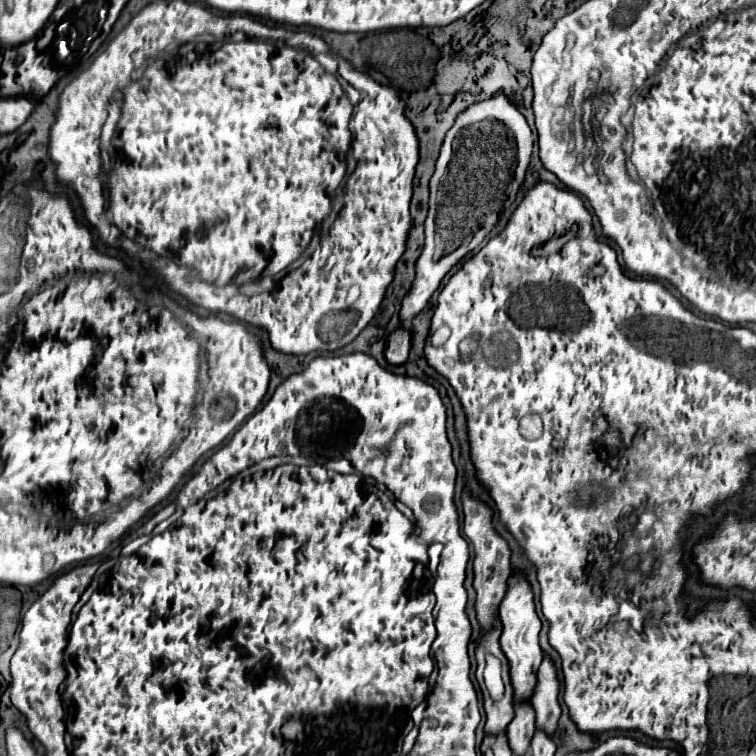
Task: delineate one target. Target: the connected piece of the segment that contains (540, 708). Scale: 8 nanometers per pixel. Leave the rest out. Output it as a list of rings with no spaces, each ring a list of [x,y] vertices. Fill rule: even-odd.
[[[549,657],[543,659],[539,667],[539,679],[535,687],[535,699],[533,699],[533,709],[535,709],[535,727],[547,735],[553,735],[557,729],[557,721],[561,715],[561,705],[559,705],[559,683],[555,675],[555,667]]]

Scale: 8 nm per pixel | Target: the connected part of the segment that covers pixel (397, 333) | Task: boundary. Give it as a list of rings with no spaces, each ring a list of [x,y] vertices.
[[[399,327],[395,329],[389,339],[387,339],[387,347],[385,347],[385,359],[389,365],[401,365],[407,361],[409,357],[409,347],[411,347],[411,335],[407,329]]]

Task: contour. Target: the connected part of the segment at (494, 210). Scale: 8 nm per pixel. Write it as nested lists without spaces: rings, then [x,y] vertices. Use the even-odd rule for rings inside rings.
[[[503,95],[475,103],[459,115],[451,131],[447,131],[435,175],[431,177],[425,247],[417,261],[413,287],[401,303],[401,323],[411,321],[427,305],[447,271],[473,251],[497,225],[501,211],[513,205],[529,165],[531,149],[533,137],[527,121]]]

